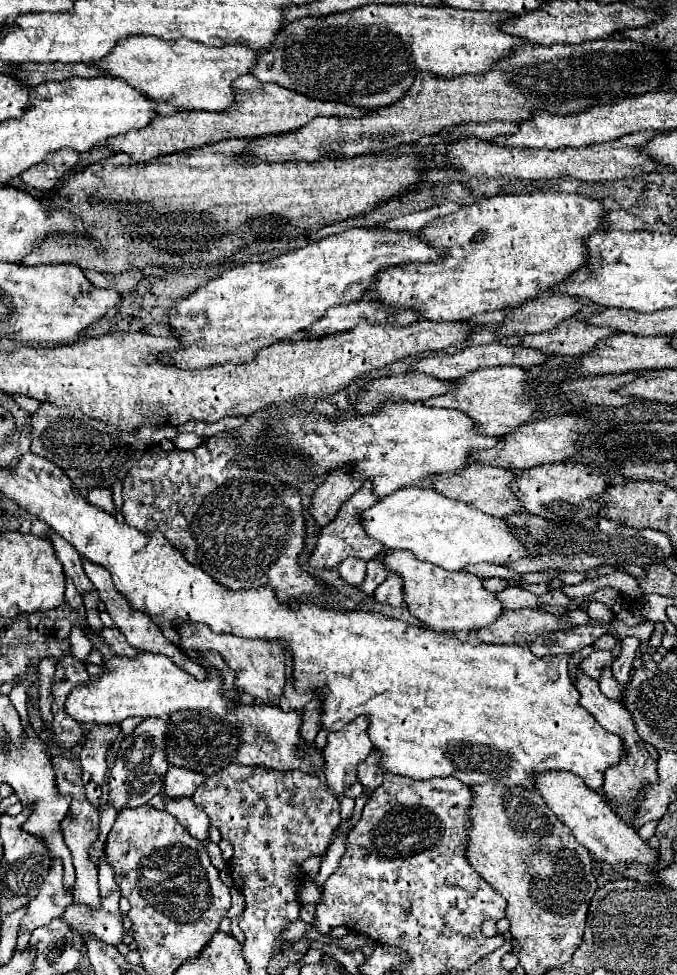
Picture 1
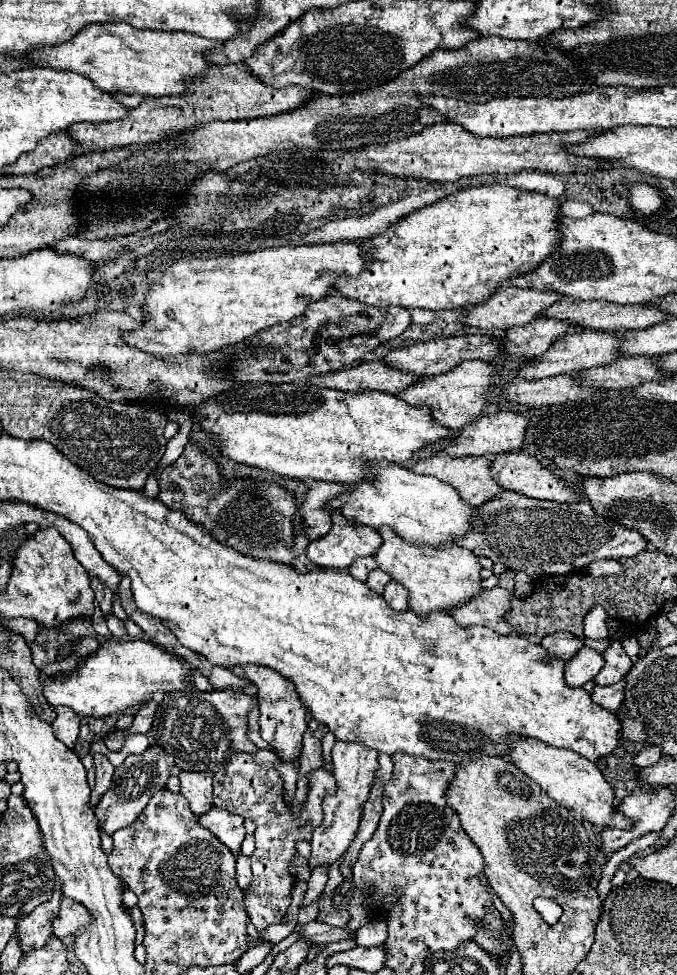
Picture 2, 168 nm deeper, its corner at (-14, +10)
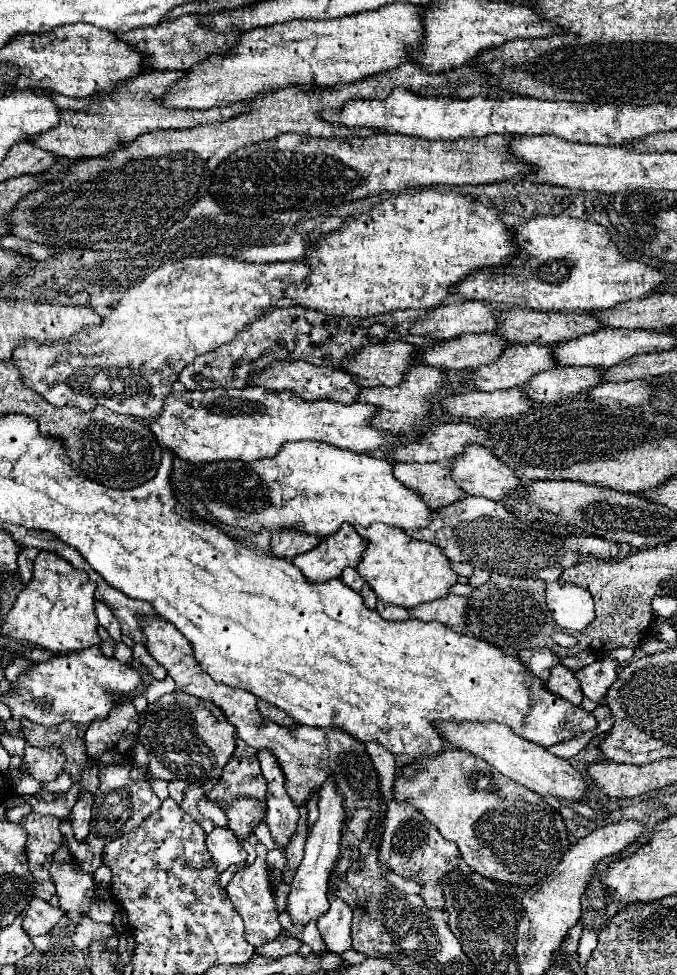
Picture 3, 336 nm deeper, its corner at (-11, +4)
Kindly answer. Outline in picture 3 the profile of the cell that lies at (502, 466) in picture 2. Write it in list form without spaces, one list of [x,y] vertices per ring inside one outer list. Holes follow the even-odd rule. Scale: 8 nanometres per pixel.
[[[464,448],[464,452],[450,460],[450,476],[466,494],[484,496],[488,500],[502,500],[506,494],[516,494],[522,482],[504,466],[488,448]]]

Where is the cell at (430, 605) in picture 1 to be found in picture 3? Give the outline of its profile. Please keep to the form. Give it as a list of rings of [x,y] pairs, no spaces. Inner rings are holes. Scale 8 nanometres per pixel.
[[[370,524],[368,528],[356,528],[356,532],[368,542],[356,570],[384,604],[414,608],[418,604],[444,598],[448,588],[458,580],[448,558],[436,544],[414,540],[404,530],[388,524]]]

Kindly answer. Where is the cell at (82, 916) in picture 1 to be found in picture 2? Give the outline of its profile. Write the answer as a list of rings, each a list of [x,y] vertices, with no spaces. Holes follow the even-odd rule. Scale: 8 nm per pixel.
[[[63,898],[59,916],[53,924],[53,936],[65,940],[67,936],[75,936],[79,928],[87,928],[89,924],[91,924],[91,914],[87,914],[87,908],[71,898]]]

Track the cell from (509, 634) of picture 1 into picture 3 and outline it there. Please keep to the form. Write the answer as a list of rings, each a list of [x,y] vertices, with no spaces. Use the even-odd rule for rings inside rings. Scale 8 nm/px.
[[[448,594],[440,600],[432,600],[428,604],[420,604],[416,608],[410,608],[410,616],[424,620],[424,622],[440,622],[448,628],[458,628],[466,624],[466,608],[468,608],[470,600],[464,596],[454,596]]]

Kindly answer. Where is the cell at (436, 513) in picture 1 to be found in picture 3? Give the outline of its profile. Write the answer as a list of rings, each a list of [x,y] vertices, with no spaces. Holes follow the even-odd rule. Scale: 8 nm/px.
[[[288,442],[272,460],[256,460],[256,464],[242,464],[242,460],[218,460],[204,462],[188,468],[184,472],[190,492],[202,500],[204,508],[212,514],[212,518],[226,526],[240,526],[248,532],[262,530],[298,530],[304,534],[330,536],[334,534],[342,522],[370,526],[372,522],[384,522],[390,526],[398,526],[402,530],[418,530],[430,524],[434,510],[430,510],[424,500],[404,488],[394,476],[388,460],[372,454],[356,454],[350,450],[342,450],[324,442]]]

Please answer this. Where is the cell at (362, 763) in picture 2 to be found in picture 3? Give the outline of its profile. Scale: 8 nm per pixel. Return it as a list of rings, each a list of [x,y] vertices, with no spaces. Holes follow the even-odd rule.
[[[328,780],[322,788],[320,788],[320,800],[318,800],[318,808],[320,808],[320,816],[316,820],[316,824],[312,826],[308,840],[304,844],[304,860],[296,870],[296,876],[290,884],[290,894],[286,902],[286,912],[292,918],[294,926],[306,926],[310,920],[320,918],[324,912],[328,912],[328,878],[330,878],[330,868],[340,852],[340,834],[344,828],[344,800],[342,794],[338,792],[338,788],[332,784],[332,780]]]

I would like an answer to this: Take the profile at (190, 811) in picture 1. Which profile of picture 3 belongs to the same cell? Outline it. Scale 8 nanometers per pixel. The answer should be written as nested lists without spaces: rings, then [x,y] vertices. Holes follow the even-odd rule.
[[[214,828],[206,836],[206,848],[212,856],[212,860],[218,866],[218,872],[228,870],[230,866],[238,866],[246,862],[246,850],[242,850],[242,844],[236,840],[236,836],[226,828]]]

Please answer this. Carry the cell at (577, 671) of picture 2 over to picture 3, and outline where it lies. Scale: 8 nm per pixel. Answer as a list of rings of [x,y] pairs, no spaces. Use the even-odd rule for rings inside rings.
[[[562,664],[552,668],[550,678],[544,682],[544,688],[548,692],[552,692],[554,696],[560,696],[560,698],[568,700],[574,706],[578,706],[580,700],[584,698],[582,692],[580,692],[580,686],[578,686],[578,680],[576,680],[574,672],[566,670]]]

